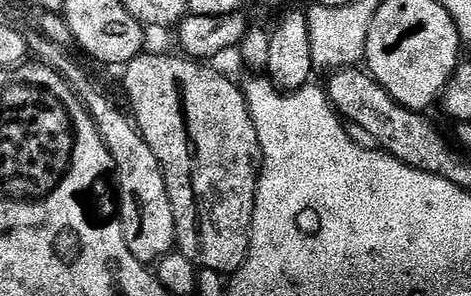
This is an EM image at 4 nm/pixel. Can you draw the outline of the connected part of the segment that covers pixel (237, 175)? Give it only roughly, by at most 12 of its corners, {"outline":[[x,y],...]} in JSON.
{"outline":[[144,54],[122,69],[178,251],[247,260],[261,153],[243,89]]}

